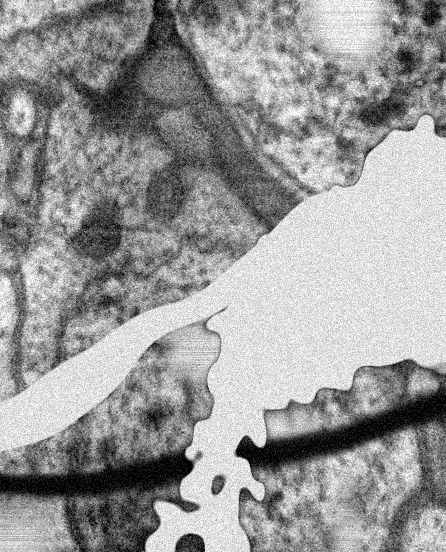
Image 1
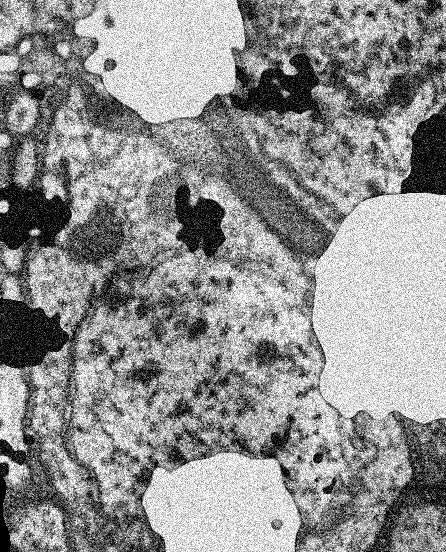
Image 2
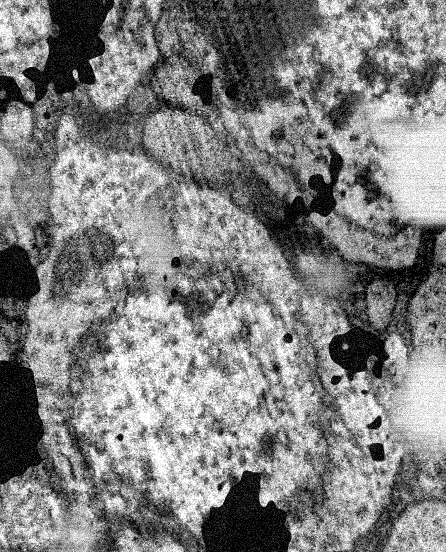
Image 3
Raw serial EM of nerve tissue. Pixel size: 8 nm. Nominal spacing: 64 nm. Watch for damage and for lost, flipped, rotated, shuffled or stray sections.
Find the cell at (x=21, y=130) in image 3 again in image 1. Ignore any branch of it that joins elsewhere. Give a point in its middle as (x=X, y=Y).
(x=23, y=111)

